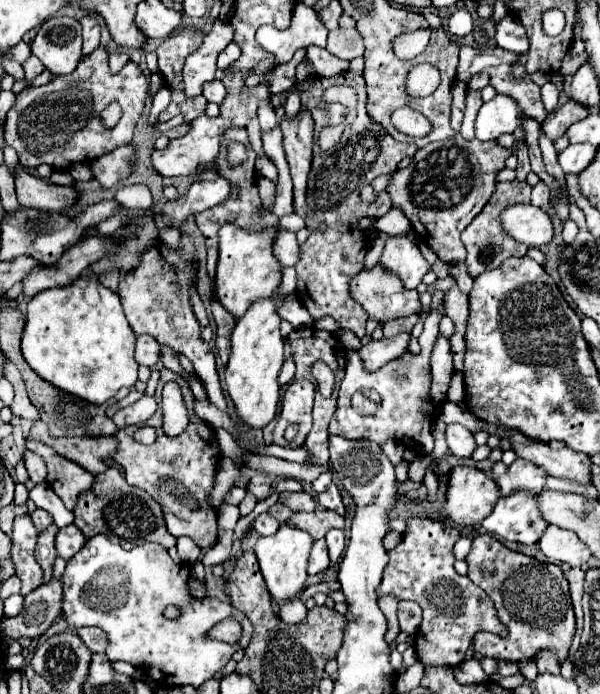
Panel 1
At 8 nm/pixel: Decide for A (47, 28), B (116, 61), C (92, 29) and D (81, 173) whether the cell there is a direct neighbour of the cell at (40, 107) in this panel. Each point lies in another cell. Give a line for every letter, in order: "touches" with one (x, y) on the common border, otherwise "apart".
A: touches (72, 72)
B: touches (111, 70)
C: touches (91, 51)
D: touches (76, 162)

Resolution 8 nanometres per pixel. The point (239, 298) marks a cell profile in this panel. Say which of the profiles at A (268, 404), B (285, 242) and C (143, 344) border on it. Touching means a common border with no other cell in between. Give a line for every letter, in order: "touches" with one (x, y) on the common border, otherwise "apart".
A: touches (255, 301)
B: touches (274, 253)
C: apart

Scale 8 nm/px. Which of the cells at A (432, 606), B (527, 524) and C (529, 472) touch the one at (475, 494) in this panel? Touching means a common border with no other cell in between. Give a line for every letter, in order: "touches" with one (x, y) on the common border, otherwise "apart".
A: touches (448, 523)
B: touches (491, 510)
C: touches (496, 485)

